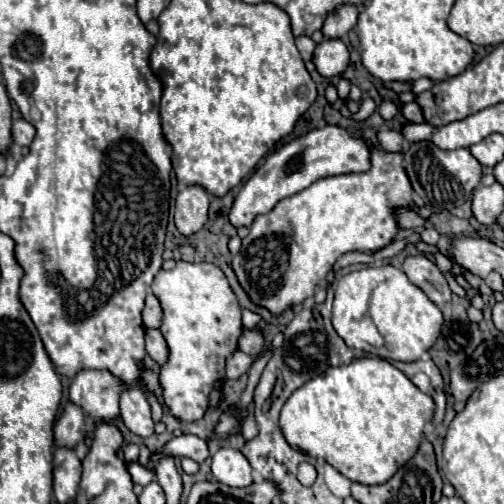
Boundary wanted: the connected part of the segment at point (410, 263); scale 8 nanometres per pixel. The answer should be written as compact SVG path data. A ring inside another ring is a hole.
M424 255L406 257L406 261L402 265L402 271L436 305L444 305L452 299L452 291L448 287L446 277L440 273L436 263L432 263L428 257L424 257Z

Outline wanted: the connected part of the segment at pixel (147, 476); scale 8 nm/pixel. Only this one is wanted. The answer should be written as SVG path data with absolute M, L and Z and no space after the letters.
M132 463L132 465L128 467L128 471L130 471L130 475L132 475L132 481L138 483L138 485L142 485L142 487L146 487L150 481L154 481L154 473L148 471L148 469L144 469L144 467L138 465L138 463Z

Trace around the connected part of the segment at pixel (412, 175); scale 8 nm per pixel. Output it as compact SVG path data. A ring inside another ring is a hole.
M414 143L404 153L404 171L412 183L414 197L422 201L422 205L432 207L438 211L452 211L466 201L472 199L474 189L478 187L482 179L482 165L472 157L468 149L454 149L454 151L442 151L432 143Z

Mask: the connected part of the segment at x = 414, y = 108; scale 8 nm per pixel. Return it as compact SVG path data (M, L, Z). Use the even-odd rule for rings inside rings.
M412 101L407 104L402 104L400 107L400 111L403 114L403 116L412 123L425 122L425 119L422 115L422 110L415 101Z

